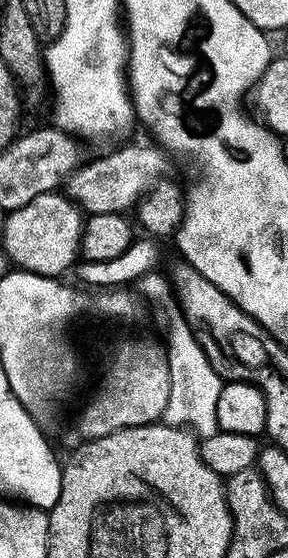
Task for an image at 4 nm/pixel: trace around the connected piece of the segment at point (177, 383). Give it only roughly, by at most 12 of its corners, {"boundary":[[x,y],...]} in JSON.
{"boundary":[[159,272],[139,296],[168,320],[170,399],[162,421],[217,436],[222,378]]}

